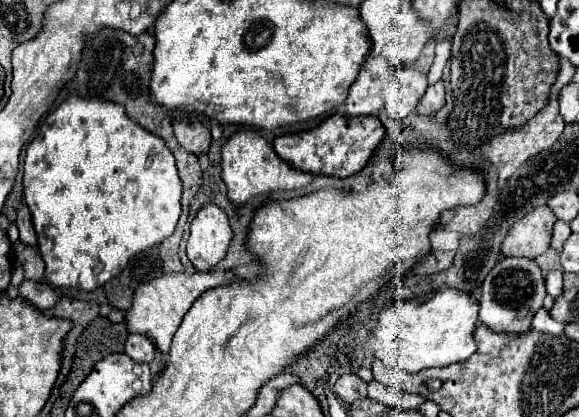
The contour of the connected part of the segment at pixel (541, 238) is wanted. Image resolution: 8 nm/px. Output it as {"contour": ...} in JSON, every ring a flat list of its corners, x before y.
{"contour":[[539,206,529,212,523,220,513,224,505,236,503,254,505,256,523,256,523,258,537,258,543,254,551,244,555,214,551,208]]}

